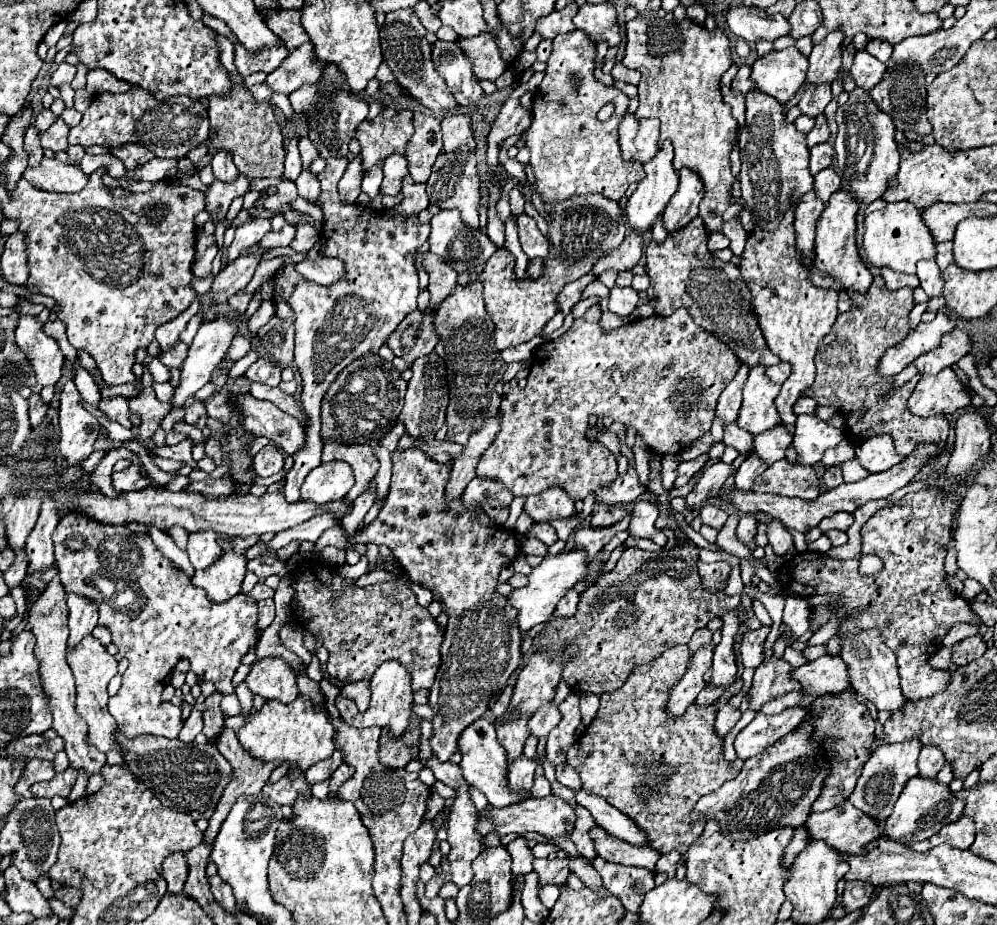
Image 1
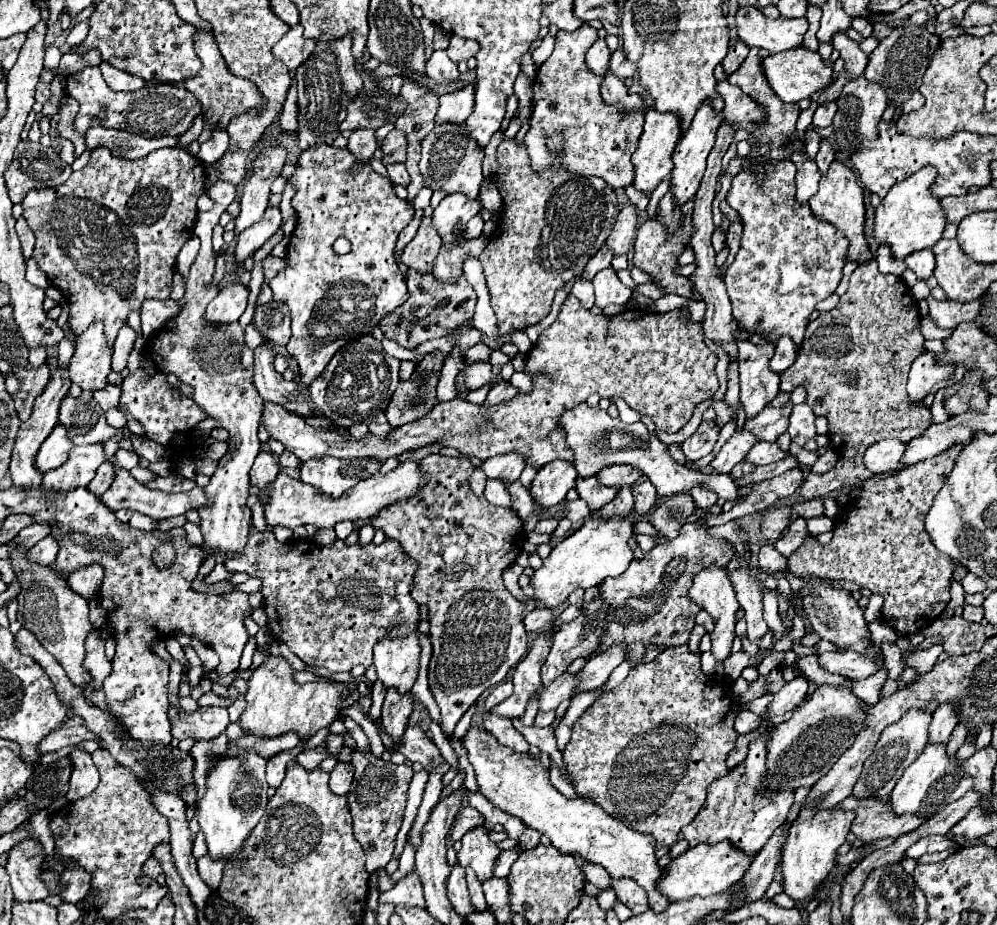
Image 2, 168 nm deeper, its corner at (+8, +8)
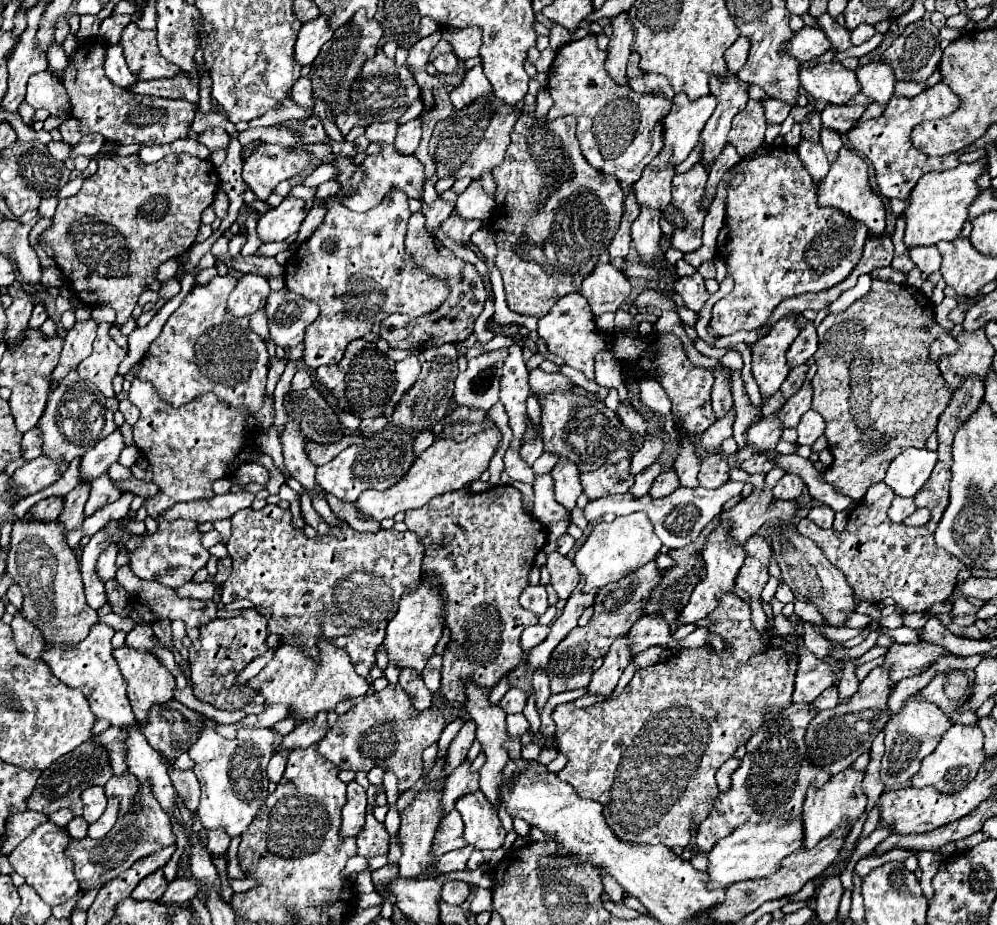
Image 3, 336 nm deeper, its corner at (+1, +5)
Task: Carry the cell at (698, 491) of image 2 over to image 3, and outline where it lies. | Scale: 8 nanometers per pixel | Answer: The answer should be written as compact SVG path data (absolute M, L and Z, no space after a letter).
M710 453L702 461L702 467L700 467L700 473L698 473L698 481L706 489L718 489L728 481L728 471L730 471L730 465L728 465L726 455Z

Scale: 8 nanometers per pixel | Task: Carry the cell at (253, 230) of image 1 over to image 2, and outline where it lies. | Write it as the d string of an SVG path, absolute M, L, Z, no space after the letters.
M275 146L275 148L261 150L253 158L249 166L249 178L245 180L245 188L241 196L241 212L235 218L235 234L241 234L251 224L259 222L259 218L265 214L271 196L271 184L281 174L285 156L287 150Z

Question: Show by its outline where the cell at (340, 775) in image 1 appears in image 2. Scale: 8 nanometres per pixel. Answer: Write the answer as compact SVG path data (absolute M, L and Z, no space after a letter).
M339 760L337 766L331 772L331 780L329 780L329 788L333 794L345 796L349 792L349 784L353 780L353 766L349 762Z

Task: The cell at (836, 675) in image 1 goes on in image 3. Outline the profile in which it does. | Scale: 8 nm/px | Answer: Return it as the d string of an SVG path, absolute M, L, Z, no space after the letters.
M894 643L890 651L886 653L886 663L892 665L892 681L902 681L912 675L924 673L928 667L932 667L938 659L954 655L946 647L938 643L914 643L914 645L898 645Z

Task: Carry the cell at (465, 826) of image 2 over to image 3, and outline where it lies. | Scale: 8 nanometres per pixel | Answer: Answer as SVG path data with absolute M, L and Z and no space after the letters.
M452 809L446 817L442 817L440 827L438 827L436 835L434 835L434 841L432 841L432 857L436 859L438 855L444 855L448 851L466 847L468 843L464 841L462 833L464 833L462 815L456 809Z

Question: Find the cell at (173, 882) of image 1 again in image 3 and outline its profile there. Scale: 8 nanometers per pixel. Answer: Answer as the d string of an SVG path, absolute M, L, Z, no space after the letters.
M158 869L156 873L144 877L136 885L136 889L130 893L130 897L134 901L158 901L164 895L166 887L168 887L168 883L166 883L166 879L162 875L162 869Z

